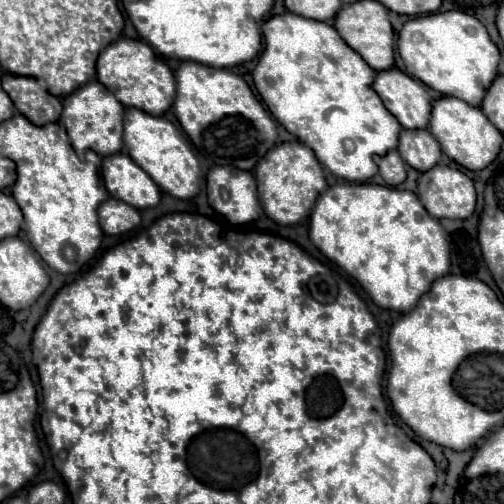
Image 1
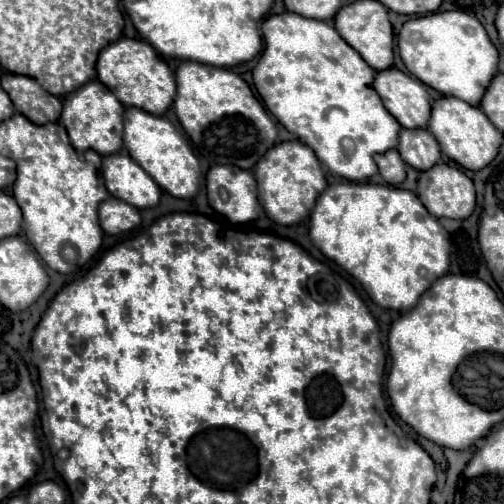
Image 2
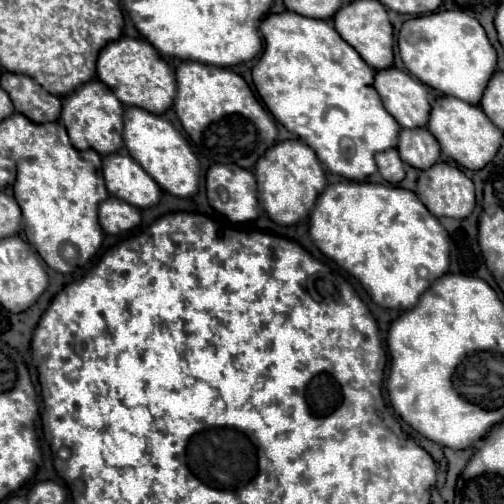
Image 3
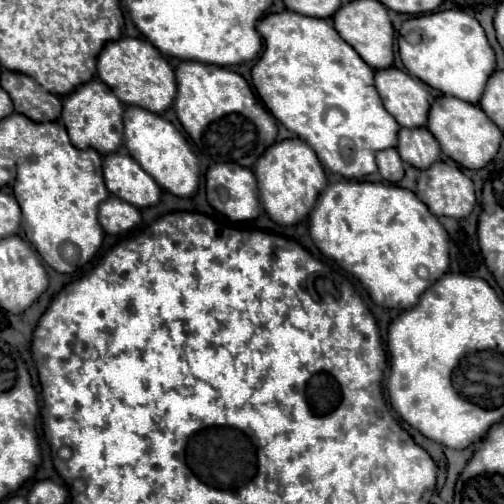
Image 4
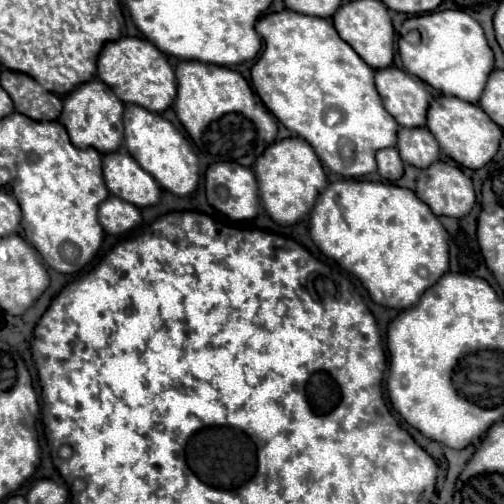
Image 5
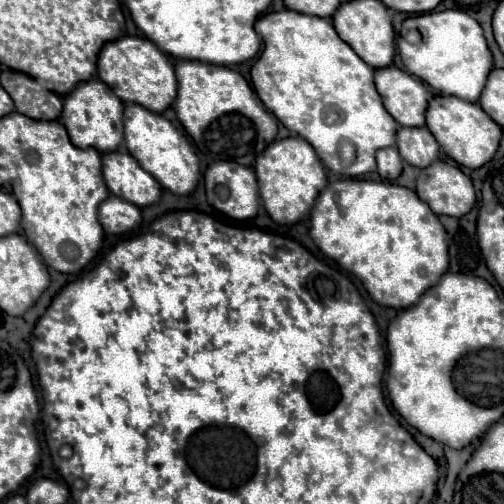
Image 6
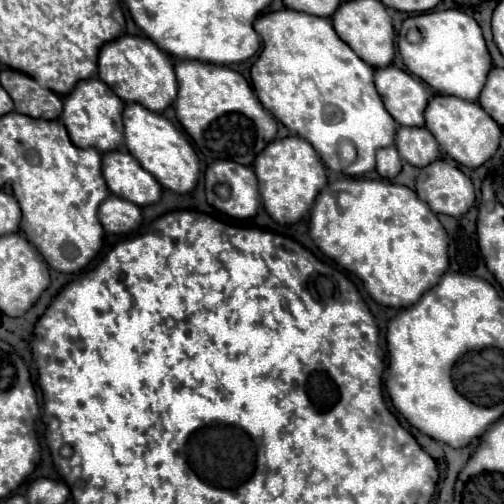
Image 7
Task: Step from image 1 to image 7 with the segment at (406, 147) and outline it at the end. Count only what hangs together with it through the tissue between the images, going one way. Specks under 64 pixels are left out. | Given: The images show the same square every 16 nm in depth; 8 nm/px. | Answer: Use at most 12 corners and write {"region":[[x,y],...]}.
{"region":[[400,126],[396,148],[412,166],[438,158],[426,126]]}

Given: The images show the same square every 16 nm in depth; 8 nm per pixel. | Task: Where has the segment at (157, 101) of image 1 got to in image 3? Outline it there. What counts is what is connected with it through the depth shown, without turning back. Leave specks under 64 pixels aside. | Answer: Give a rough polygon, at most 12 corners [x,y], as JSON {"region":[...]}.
{"region":[[140,38],[98,56],[98,78],[124,104],[164,114],[176,96],[168,62]]}

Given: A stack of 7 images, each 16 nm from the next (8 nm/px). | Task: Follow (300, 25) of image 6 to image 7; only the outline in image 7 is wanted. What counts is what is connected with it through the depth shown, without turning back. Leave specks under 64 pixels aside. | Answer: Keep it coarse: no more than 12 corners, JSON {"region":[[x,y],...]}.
{"region":[[258,16],[262,106],[328,168],[374,170],[398,126],[328,18]]}

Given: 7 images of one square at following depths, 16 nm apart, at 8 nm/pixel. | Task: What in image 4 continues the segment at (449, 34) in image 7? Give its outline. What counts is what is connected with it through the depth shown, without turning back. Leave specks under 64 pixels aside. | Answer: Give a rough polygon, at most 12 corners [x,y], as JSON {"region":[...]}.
{"region":[[462,10],[406,20],[398,52],[434,90],[478,104],[496,68]]}

